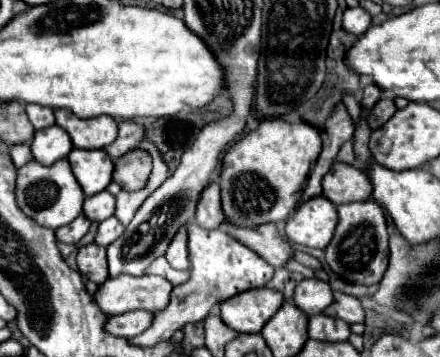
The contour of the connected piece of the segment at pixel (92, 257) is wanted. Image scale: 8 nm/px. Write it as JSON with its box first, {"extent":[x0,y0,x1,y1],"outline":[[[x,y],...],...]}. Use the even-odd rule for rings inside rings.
{"extent":[76,244,108,284],"outline":[[[88,244],[78,250],[76,264],[82,276],[88,280],[102,284],[104,278],[108,278],[108,264],[106,264],[106,248],[98,244]]]}

